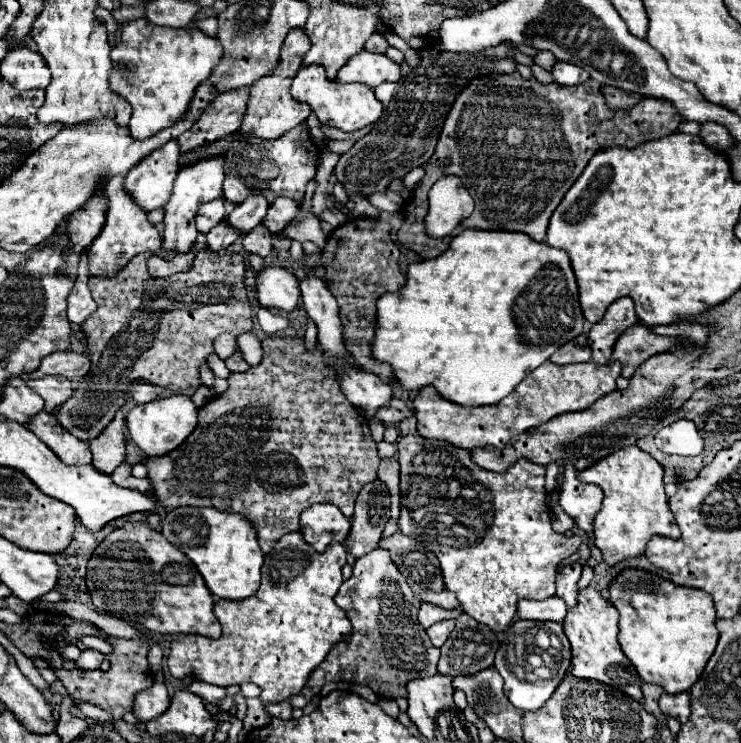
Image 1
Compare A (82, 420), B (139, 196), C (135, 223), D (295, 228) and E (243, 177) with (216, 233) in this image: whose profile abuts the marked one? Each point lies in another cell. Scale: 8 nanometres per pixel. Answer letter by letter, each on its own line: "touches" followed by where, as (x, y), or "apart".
A: touches (212, 251)
B: apart
C: apart
D: apart
E: apart

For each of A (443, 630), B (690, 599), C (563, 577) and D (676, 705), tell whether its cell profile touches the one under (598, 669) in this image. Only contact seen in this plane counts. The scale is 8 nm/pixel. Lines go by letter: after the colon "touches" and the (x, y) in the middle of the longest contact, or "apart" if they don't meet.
A: apart
B: touches (618, 640)
C: touches (576, 602)
D: apart

